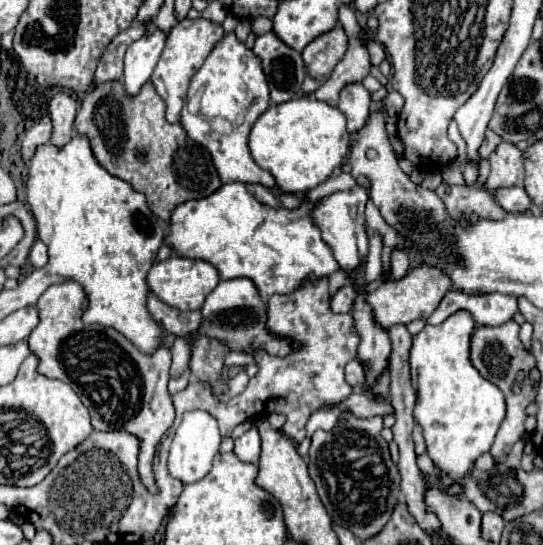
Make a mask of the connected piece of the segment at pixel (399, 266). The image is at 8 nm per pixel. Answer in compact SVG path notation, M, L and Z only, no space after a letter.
M392 251L390 255L390 263L392 263L392 277L404 277L406 271L410 269L410 257L406 251Z

